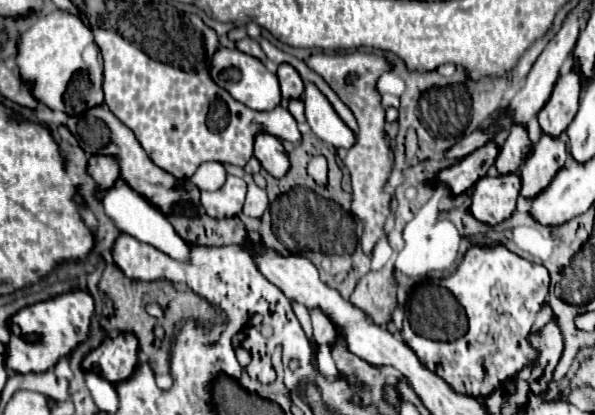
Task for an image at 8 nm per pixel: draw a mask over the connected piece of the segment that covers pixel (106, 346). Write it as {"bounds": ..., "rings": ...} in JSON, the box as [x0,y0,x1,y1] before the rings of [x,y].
{"bounds":[82,334,138,384],"rings":[[[120,334],[118,338],[106,338],[96,350],[92,350],[82,368],[96,372],[112,384],[132,378],[138,368],[138,340],[132,334]]]}

